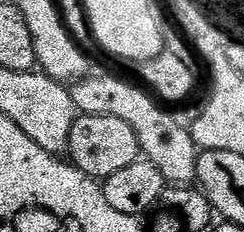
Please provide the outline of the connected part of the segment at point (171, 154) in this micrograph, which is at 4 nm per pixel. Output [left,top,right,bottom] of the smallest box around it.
[72,78,199,188]

